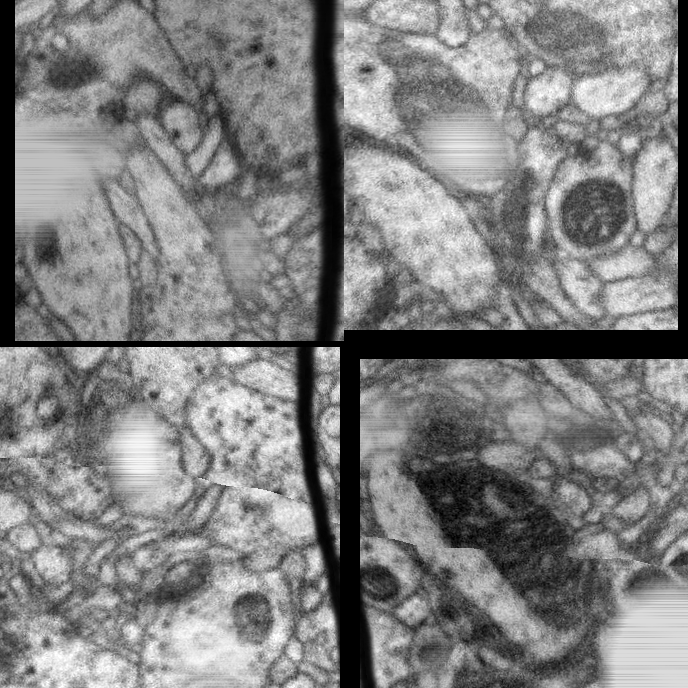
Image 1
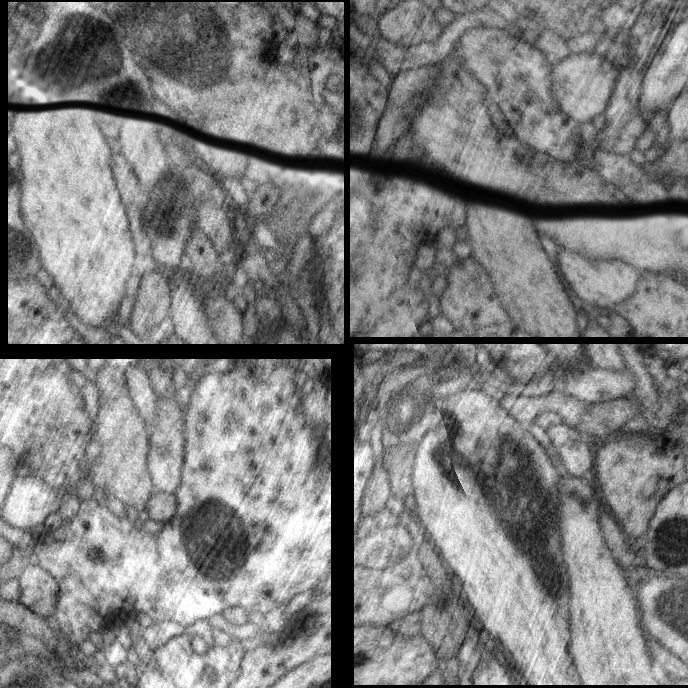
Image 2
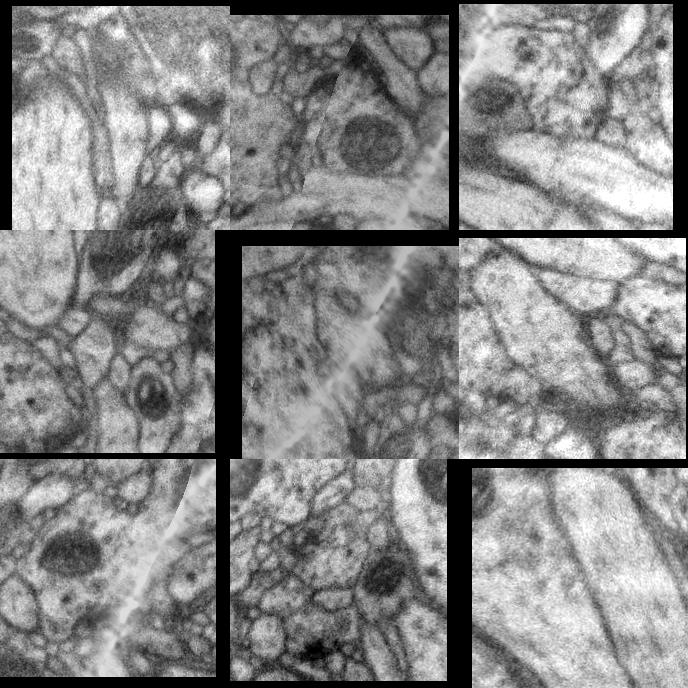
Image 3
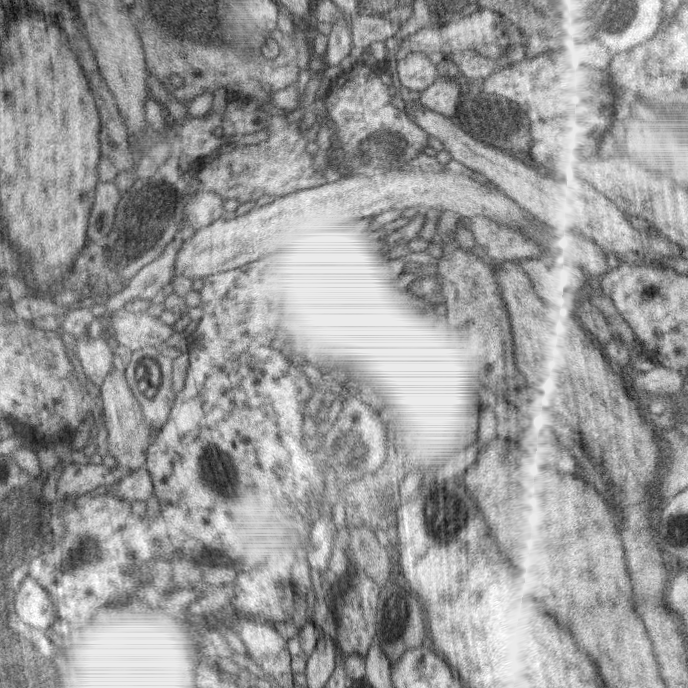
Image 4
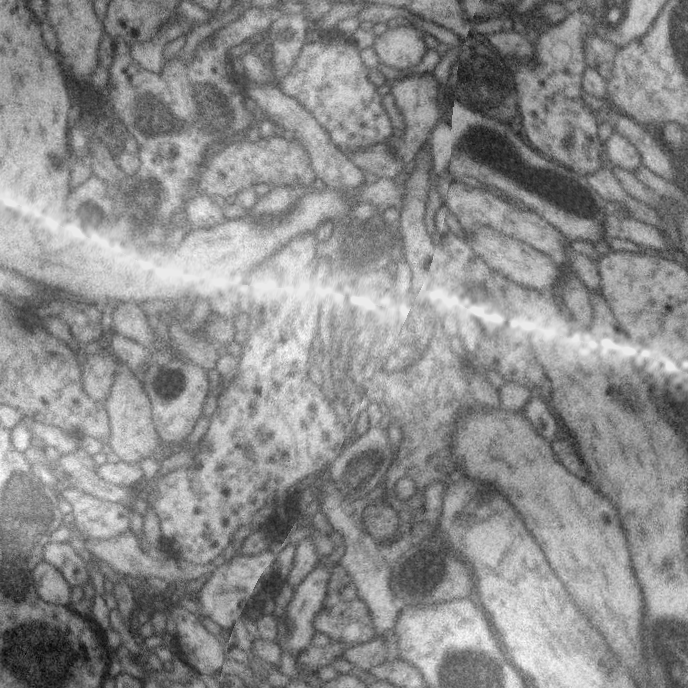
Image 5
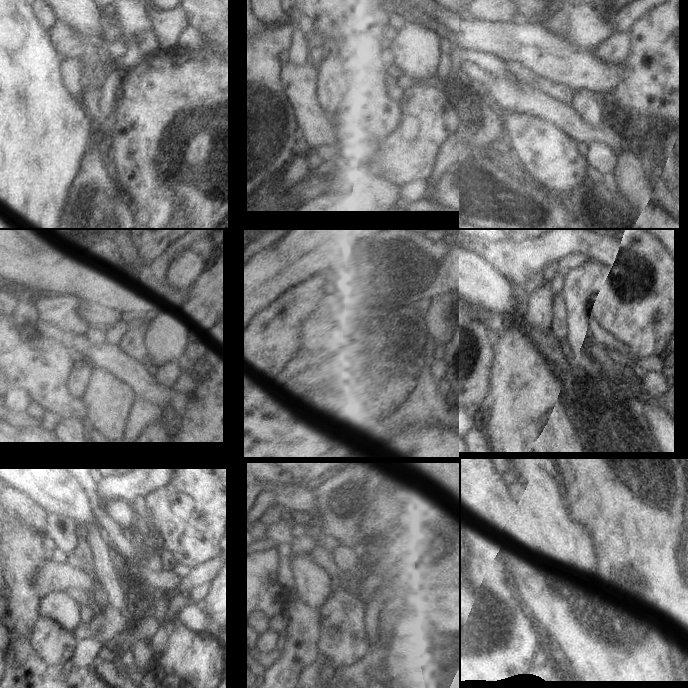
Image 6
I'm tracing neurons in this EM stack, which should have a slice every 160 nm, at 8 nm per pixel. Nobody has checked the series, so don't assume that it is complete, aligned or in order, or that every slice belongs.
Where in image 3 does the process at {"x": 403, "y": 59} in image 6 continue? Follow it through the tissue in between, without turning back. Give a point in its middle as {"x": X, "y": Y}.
{"x": 415, "y": 47}

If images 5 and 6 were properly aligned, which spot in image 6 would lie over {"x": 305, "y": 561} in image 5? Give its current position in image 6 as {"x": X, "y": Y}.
{"x": 307, "y": 571}

